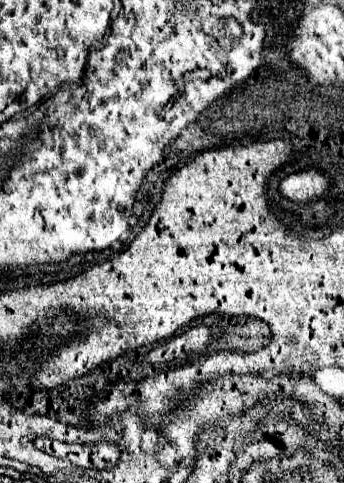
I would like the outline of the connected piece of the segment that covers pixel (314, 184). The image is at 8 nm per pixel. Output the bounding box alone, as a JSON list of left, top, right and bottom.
[280,170,328,202]

